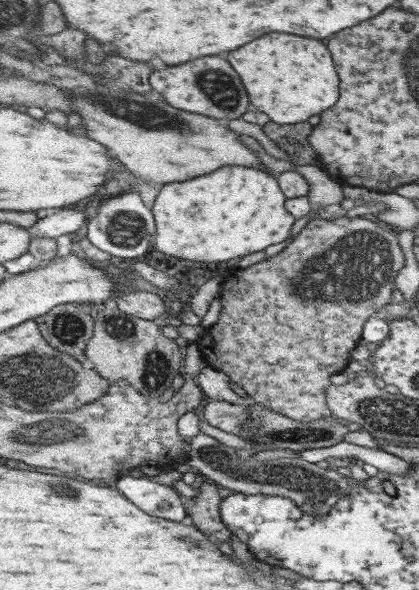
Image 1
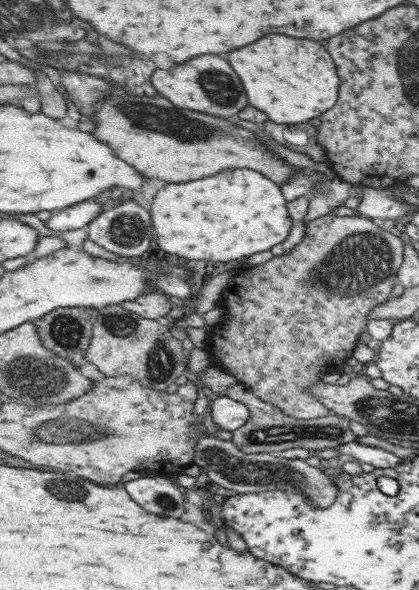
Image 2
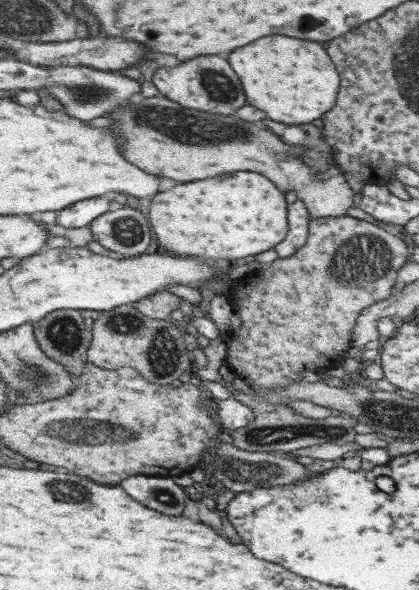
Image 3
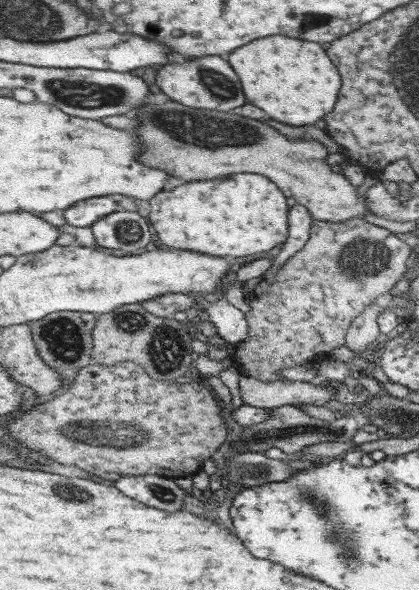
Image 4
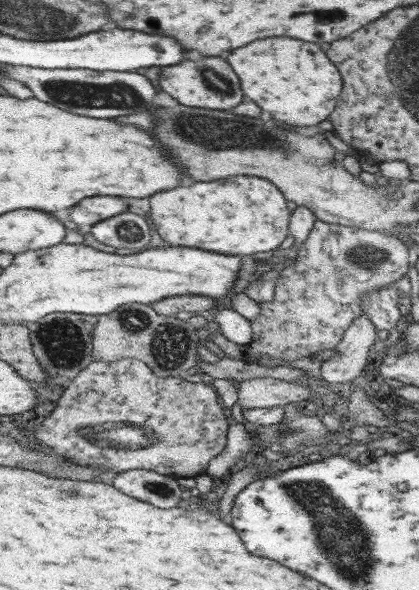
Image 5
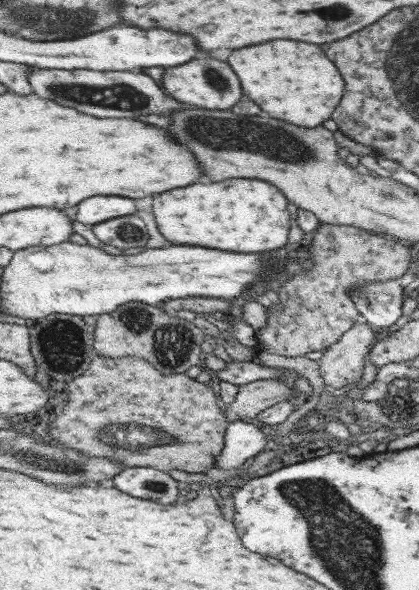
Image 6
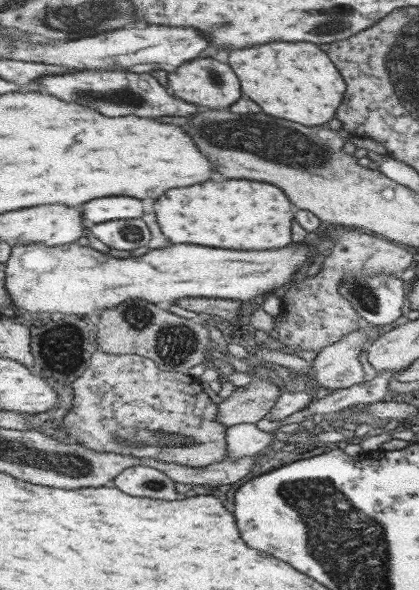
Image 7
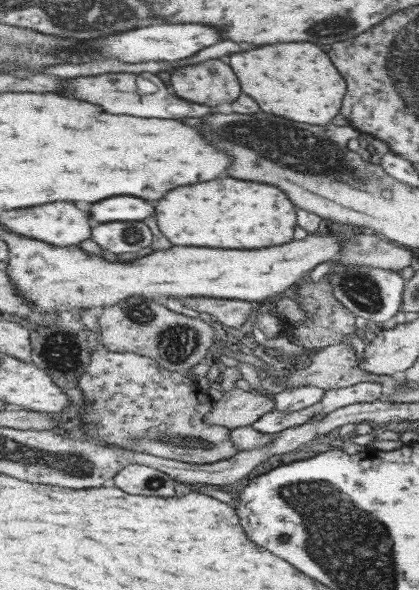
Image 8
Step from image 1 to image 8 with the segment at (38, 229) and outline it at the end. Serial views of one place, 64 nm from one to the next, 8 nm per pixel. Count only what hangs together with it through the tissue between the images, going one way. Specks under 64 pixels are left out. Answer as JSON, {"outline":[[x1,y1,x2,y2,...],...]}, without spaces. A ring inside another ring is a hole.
{"outline":[[109,198,107,202,97,202,91,210,92,220,98,223,105,222,143,222,153,216,155,208,143,198]]}

